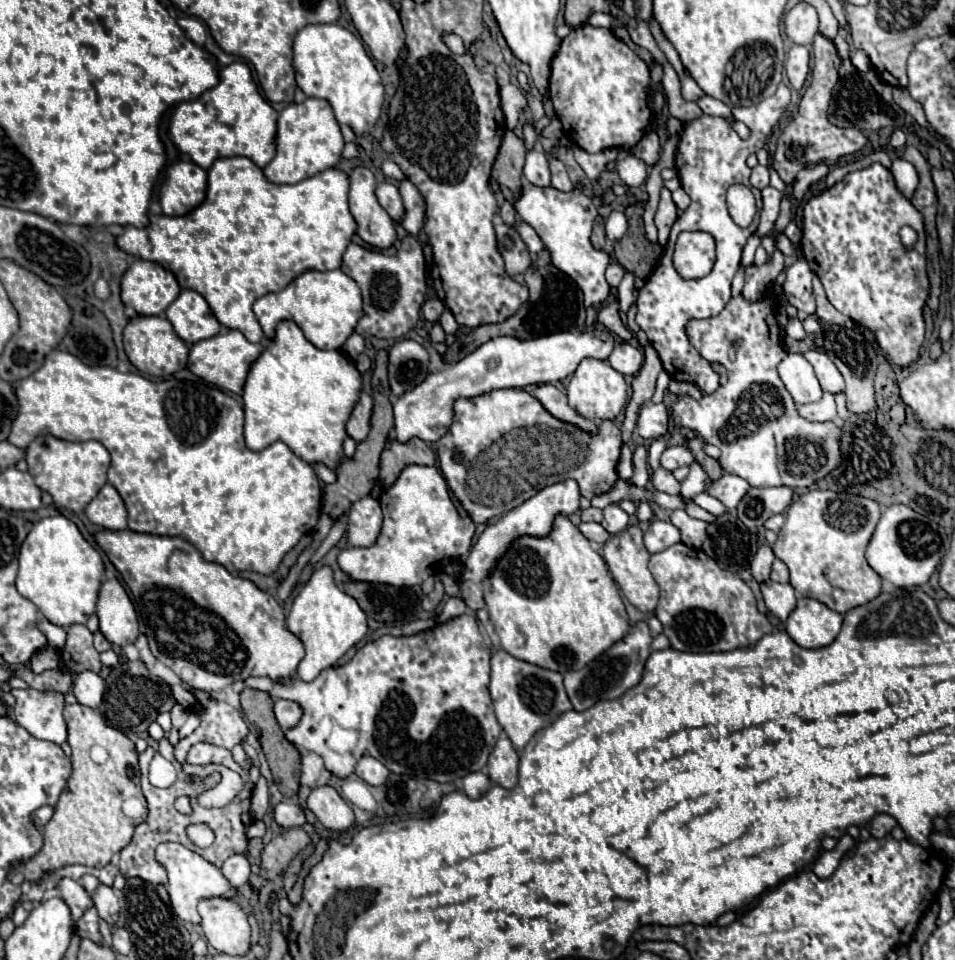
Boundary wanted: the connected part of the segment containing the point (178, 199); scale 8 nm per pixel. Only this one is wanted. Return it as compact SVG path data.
M179 161L169 167L159 193L165 215L187 215L203 203L207 191L207 171L195 163Z

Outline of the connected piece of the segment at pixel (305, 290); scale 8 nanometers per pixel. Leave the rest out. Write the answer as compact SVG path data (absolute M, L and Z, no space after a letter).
M341 269L335 271L305 271L299 275L293 283L289 283L283 291L267 293L259 297L253 305L253 311L265 331L267 341L275 337L275 327L279 321L295 321L305 337L317 347L317 349L341 349L347 337L355 331L357 321L363 313L363 301L361 301L361 289L357 289L357 283L341 273Z

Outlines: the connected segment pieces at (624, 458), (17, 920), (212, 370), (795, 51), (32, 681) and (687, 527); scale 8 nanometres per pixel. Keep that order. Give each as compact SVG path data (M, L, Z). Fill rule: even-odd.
M623 443L621 448L620 462L617 467L619 478L628 480L633 474L633 449L631 445Z
M21 901L21 903L17 903L17 907L15 907L15 911L13 911L13 923L19 927L19 925L23 925L25 923L25 919L27 919L27 915L31 913L31 909L33 909L33 903L29 903L29 901Z
M223 331L211 339L205 339L205 341L199 341L195 345L191 345L191 351L189 351L189 369L205 379L207 383L213 383L217 385L219 389L225 389L225 391L231 391L231 393L241 393L243 391L243 385L247 381L247 373L251 369L251 363L265 351L265 345L261 343L251 343L245 339L245 335L241 331Z
M793 45L787 53L787 63L785 63L787 77L795 89L801 89L805 83L805 77L809 73L809 51L803 45Z
M19 667L13 675L27 681L27 685L31 689L39 689L39 691L51 689L51 691L59 691L59 693L69 693L73 687L73 675L65 673L65 669L61 669L61 667L43 671L43 673L33 673L29 667Z
M675 509L671 513L671 523L681 529L681 541L689 547L701 547L707 537L707 523L689 517L685 509Z

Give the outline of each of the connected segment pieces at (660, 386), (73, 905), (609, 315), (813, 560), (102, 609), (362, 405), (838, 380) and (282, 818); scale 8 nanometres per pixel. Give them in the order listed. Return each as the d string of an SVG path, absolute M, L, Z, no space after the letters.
M665 370L659 373L657 378L657 403L663 401L664 393L668 389L670 381L671 377Z
M61 879L59 883L59 889L61 889L61 897L63 901L69 905L71 909L71 915L73 915L73 921L79 921L81 915L85 913L85 909L93 907L93 899L91 895L73 879Z
M617 299L609 301L609 303L599 311L599 321L601 321L609 331L617 333L621 339L631 341L633 333L627 331L627 327L625 327L625 325L621 323L621 319L619 319L619 303L617 303Z
M809 491L793 501L785 515L785 525L779 531L779 539L773 545L775 555L789 567L791 571L791 585L803 597L813 597L825 603L829 609L837 613L847 613L859 605L869 603L881 593L881 577L869 567L865 559L867 543L877 527L881 517L881 505L873 499L863 495L849 495L849 493L835 493L835 491Z
M107 579L101 585L97 601L99 629L105 639L117 647L135 643L139 635L139 623L135 607L117 579Z
M365 391L361 393L359 403L355 405L351 419L347 423L347 433L351 439L355 439L357 443L365 441L365 437L369 435L369 421L371 421L371 411L373 411L373 399L371 395L367 395Z
M807 351L807 353L805 353L805 359L813 365L815 375L817 375L817 379L819 379L823 391L833 393L833 395L845 391L843 375L839 373L839 369L833 365L833 361L831 361L825 353L819 353L819 351Z
M279 803L273 811L273 819L281 829L293 829L293 827L301 827L305 823L305 813L297 803Z

